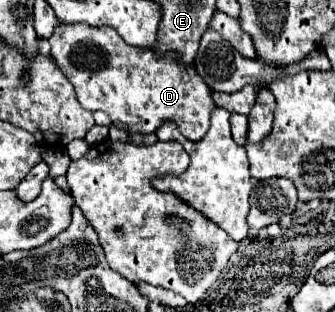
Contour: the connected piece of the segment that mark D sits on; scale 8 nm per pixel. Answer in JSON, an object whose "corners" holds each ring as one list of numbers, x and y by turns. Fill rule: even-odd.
{"corners":[[80,22,60,24,50,36,50,46,52,58,72,82,82,108,106,112,116,128,128,134,154,134,162,124,174,122,188,140,200,140,206,134,216,108,212,90,192,66,180,62,178,54,156,56,152,48,126,44,110,26,94,28]]}

